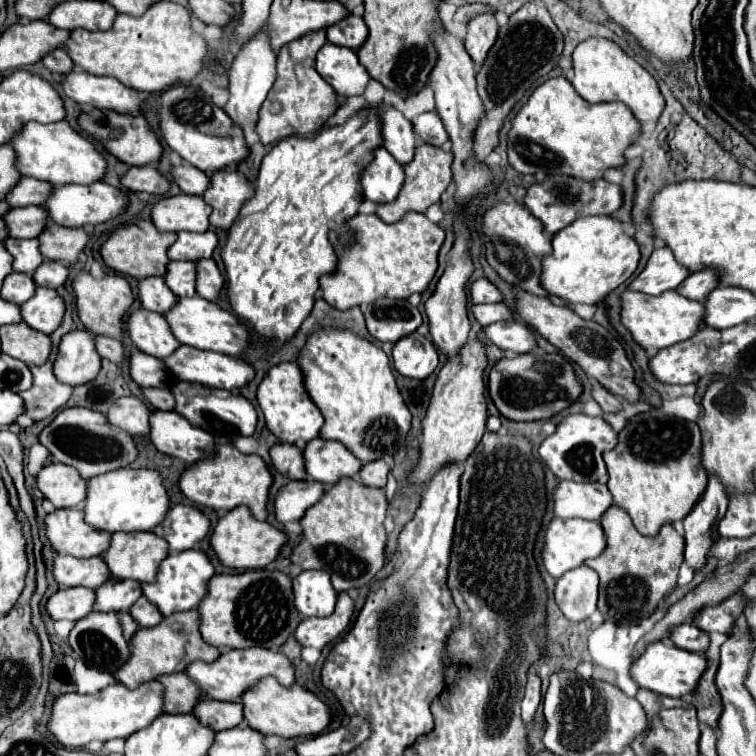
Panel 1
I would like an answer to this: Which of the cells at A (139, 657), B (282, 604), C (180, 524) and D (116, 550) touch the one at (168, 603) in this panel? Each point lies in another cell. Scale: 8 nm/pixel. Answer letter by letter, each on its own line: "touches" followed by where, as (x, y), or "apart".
A: touches (179, 611)
B: touches (206, 591)
C: touches (183, 550)
D: touches (156, 571)

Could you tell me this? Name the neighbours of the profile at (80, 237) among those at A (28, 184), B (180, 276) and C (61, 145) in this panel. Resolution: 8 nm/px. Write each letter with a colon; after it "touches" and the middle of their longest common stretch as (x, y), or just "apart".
A: apart
B: apart
C: apart

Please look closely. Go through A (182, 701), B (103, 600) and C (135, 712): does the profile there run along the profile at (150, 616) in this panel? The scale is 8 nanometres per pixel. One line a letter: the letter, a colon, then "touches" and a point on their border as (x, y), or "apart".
A: apart
B: touches (133, 603)
C: apart

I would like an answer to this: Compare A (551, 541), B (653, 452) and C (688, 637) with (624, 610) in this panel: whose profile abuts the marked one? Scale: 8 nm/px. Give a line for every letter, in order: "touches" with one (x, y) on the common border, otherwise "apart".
A: touches (605, 543)
B: touches (635, 526)
C: apart

